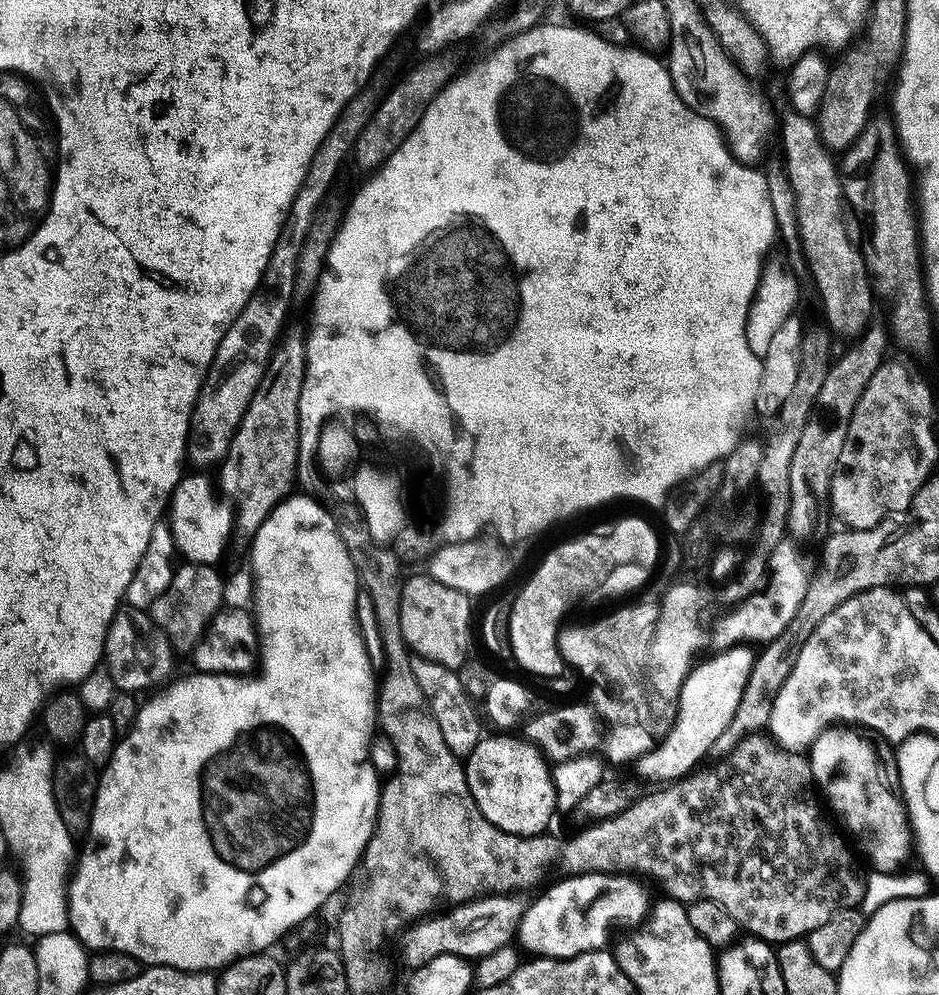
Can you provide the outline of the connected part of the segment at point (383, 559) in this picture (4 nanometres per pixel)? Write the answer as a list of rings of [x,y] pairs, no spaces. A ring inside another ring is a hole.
[[[359,527],[352,528],[349,532],[343,533],[344,544],[348,548],[350,558],[356,567],[356,574],[359,583],[363,589],[368,592],[374,604],[374,614],[378,618],[378,630],[380,631],[380,641],[382,642],[382,650],[384,655],[382,663],[384,663],[384,676],[378,680],[378,695],[376,697],[376,715],[378,717],[378,728],[381,733],[390,741],[394,750],[397,752],[397,766],[395,771],[383,781],[380,790],[380,809],[376,815],[376,828],[372,831],[372,837],[367,848],[370,849],[370,858],[378,858],[378,860],[390,860],[386,862],[386,870],[392,872],[392,876],[404,876],[402,880],[398,880],[394,884],[394,892],[406,892],[398,898],[398,908],[400,914],[410,914],[410,922],[412,922],[412,914],[418,914],[421,918],[427,918],[433,915],[441,906],[453,906],[465,904],[468,901],[476,901],[486,896],[507,896],[509,894],[520,894],[523,888],[532,888],[552,867],[556,864],[556,840],[549,834],[541,834],[539,836],[515,836],[506,830],[498,830],[498,826],[494,826],[494,822],[490,822],[483,814],[482,810],[478,810],[478,802],[474,802],[474,798],[470,794],[470,786],[468,779],[464,773],[464,764],[462,760],[450,752],[446,741],[442,736],[442,731],[438,728],[438,722],[434,718],[434,714],[428,708],[428,700],[424,696],[422,689],[418,686],[418,681],[414,678],[412,665],[413,653],[410,651],[408,644],[404,641],[402,634],[402,614],[400,613],[400,586],[402,583],[402,575],[400,576],[400,564],[397,553],[389,550],[387,547],[374,543],[374,541],[365,538]]]

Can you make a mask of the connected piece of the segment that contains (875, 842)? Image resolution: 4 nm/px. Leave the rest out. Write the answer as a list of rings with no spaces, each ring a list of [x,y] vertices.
[[[829,726],[824,733],[817,738],[810,746],[810,763],[812,765],[812,778],[815,787],[822,793],[823,799],[832,803],[836,811],[835,819],[845,824],[852,831],[851,839],[860,843],[862,851],[868,855],[871,866],[877,872],[901,871],[908,855],[914,852],[914,831],[910,823],[909,812],[905,807],[903,799],[898,792],[898,784],[893,773],[884,765],[880,752],[864,736],[855,732],[857,729],[852,726]]]

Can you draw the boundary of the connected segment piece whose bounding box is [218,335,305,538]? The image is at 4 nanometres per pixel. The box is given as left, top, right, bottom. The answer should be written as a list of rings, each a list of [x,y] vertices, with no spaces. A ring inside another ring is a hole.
[[[287,336],[279,343],[276,351],[269,359],[268,366],[264,370],[264,377],[261,378],[260,385],[257,386],[257,392],[253,395],[249,408],[245,412],[245,416],[241,419],[241,424],[237,428],[237,432],[233,436],[233,440],[229,444],[229,450],[222,463],[219,465],[220,471],[220,484],[218,480],[218,488],[225,492],[230,499],[236,500],[234,505],[234,532],[237,536],[245,536],[251,538],[256,535],[256,532],[262,526],[262,522],[266,522],[269,514],[275,510],[277,504],[281,504],[284,500],[288,499],[290,493],[293,491],[292,484],[297,483],[296,479],[296,459],[298,458],[298,446],[300,445],[300,431],[298,430],[298,418],[300,417],[300,409],[302,407],[302,382],[304,381],[304,341],[305,337],[300,336]]]

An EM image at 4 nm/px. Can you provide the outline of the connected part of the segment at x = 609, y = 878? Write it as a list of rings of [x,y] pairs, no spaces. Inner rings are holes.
[[[591,872],[581,876],[570,876],[560,878],[557,884],[552,884],[536,901],[525,907],[524,914],[520,920],[518,941],[519,947],[532,952],[536,958],[551,958],[553,960],[565,960],[571,956],[577,956],[583,952],[594,952],[605,947],[608,940],[608,927],[611,924],[639,925],[640,921],[647,915],[650,899],[644,893],[644,888],[639,879],[628,874],[613,874],[610,872]]]

